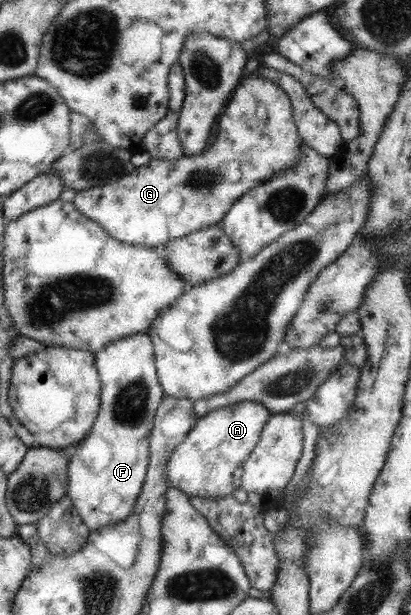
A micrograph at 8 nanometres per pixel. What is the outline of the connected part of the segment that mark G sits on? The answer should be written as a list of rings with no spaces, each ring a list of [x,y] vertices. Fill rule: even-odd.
[[[261,76],[242,77],[218,120],[218,135],[212,145],[201,154],[182,156],[179,159],[151,159],[147,165],[136,168],[131,174],[103,186],[77,191],[72,203],[86,217],[94,220],[111,238],[119,242],[146,246],[159,250],[169,239],[181,238],[220,224],[233,203],[259,183],[294,168],[300,160],[303,143],[293,122],[293,107],[281,87]]]

